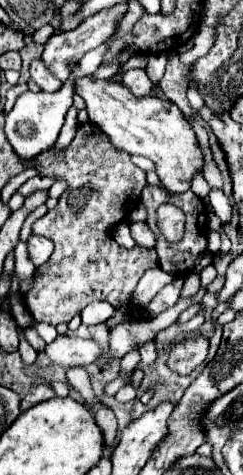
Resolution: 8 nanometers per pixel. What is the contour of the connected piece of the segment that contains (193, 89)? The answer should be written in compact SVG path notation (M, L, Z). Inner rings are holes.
M195 81L190 82L190 85L187 89L187 98L191 104L191 107L196 112L198 112L199 109L204 105L204 100L198 92Z

